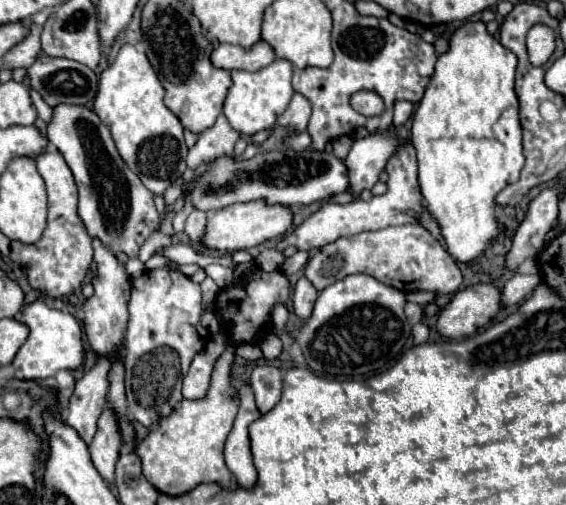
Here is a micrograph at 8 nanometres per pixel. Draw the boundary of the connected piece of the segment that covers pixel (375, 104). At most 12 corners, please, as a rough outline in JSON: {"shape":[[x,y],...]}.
{"shape":[[371,91],[355,93],[351,105],[363,115],[379,115],[383,101]]}

